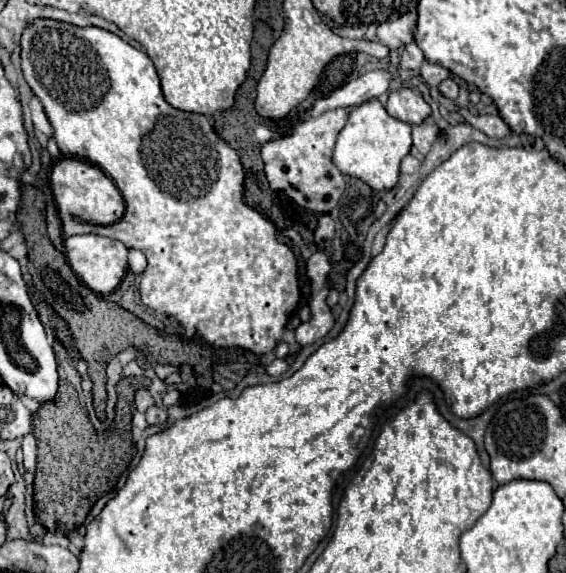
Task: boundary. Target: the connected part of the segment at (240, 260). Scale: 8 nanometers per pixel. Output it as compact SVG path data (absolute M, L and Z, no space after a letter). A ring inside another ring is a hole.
M36 18L34 22L28 22L26 28L22 30L22 38L20 38L20 64L22 64L22 72L24 72L28 86L32 88L32 92L40 98L40 102L44 106L44 112L46 112L52 128L54 128L54 140L58 144L60 152L64 156L84 158L84 160L96 164L100 170L104 170L114 180L114 184L118 186L118 190L122 192L122 198L126 202L124 216L118 222L108 224L108 226L94 226L94 224L80 222L80 220L70 222L68 214L60 214L62 236L70 238L74 234L100 234L100 236L108 236L112 240L122 242L126 248L142 250L148 258L148 266L146 266L146 270L142 274L142 282L140 282L142 302L156 312L164 312L164 314L178 318L178 322L186 328L188 338L196 336L196 338L200 338L212 346L244 348L244 350L250 350L254 354L266 354L266 352L274 350L276 344L280 342L282 334L284 334L284 326L288 322L288 316L294 312L294 308L300 300L298 260L286 244L276 240L274 224L244 204L244 168L240 164L240 158L238 158L234 148L230 148L222 138L218 138L218 134L210 126L208 118L204 114L196 114L196 112L180 112L174 106L170 106L162 96L160 78L156 74L152 60L146 56L146 52L130 46L128 42L118 38L116 34L102 30L102 28L96 28L96 26L80 28L74 24L48 20L48 18Z

